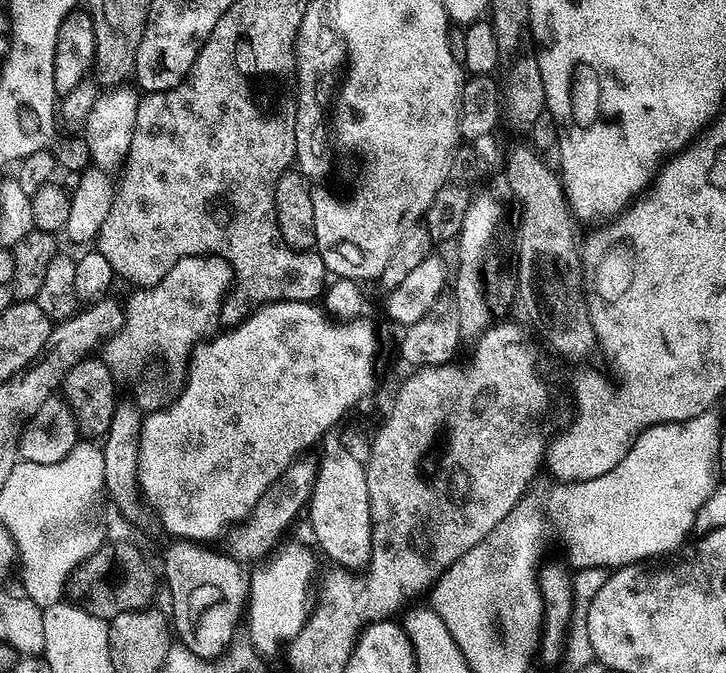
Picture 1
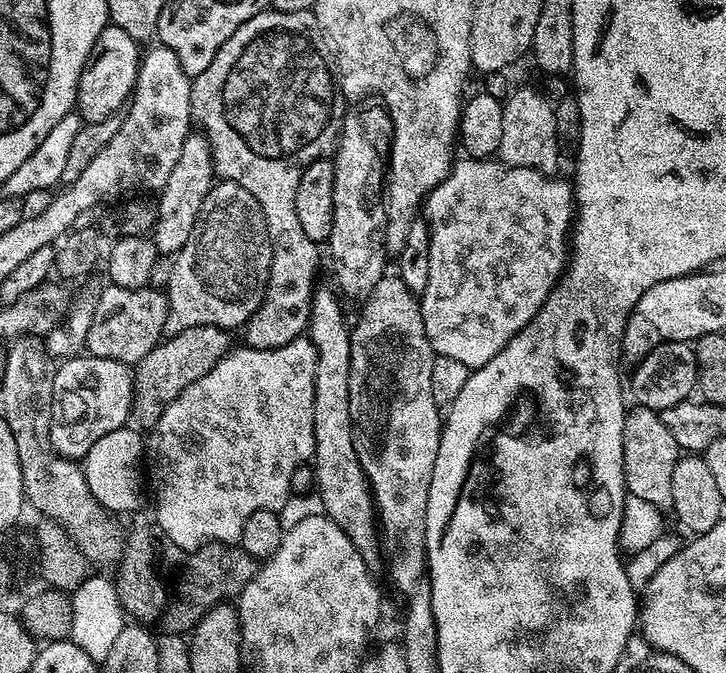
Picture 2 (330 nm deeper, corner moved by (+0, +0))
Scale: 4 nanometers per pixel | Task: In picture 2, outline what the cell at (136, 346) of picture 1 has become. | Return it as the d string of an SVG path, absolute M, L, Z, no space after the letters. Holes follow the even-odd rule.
M225 180L213 183L212 189L202 202L200 218L194 230L186 238L182 250L175 253L172 273L168 276L168 317L164 322L165 333L175 334L190 326L214 326L225 330L243 329L258 306L262 306L262 298L268 290L268 275L272 261L272 243L268 240L268 231L262 218L262 210L250 194L250 190L242 190L234 182Z

